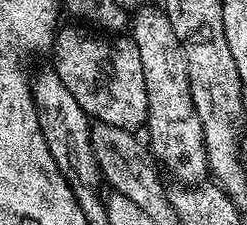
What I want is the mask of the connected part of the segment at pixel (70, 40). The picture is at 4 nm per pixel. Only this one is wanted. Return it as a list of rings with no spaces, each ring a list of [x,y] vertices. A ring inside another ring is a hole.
[[[79,24],[70,25],[56,33],[53,47],[53,69],[61,76],[61,84],[69,88],[88,119],[138,131],[147,120],[147,97],[145,72],[141,72],[141,56],[137,56],[135,43],[127,36],[104,36]]]

